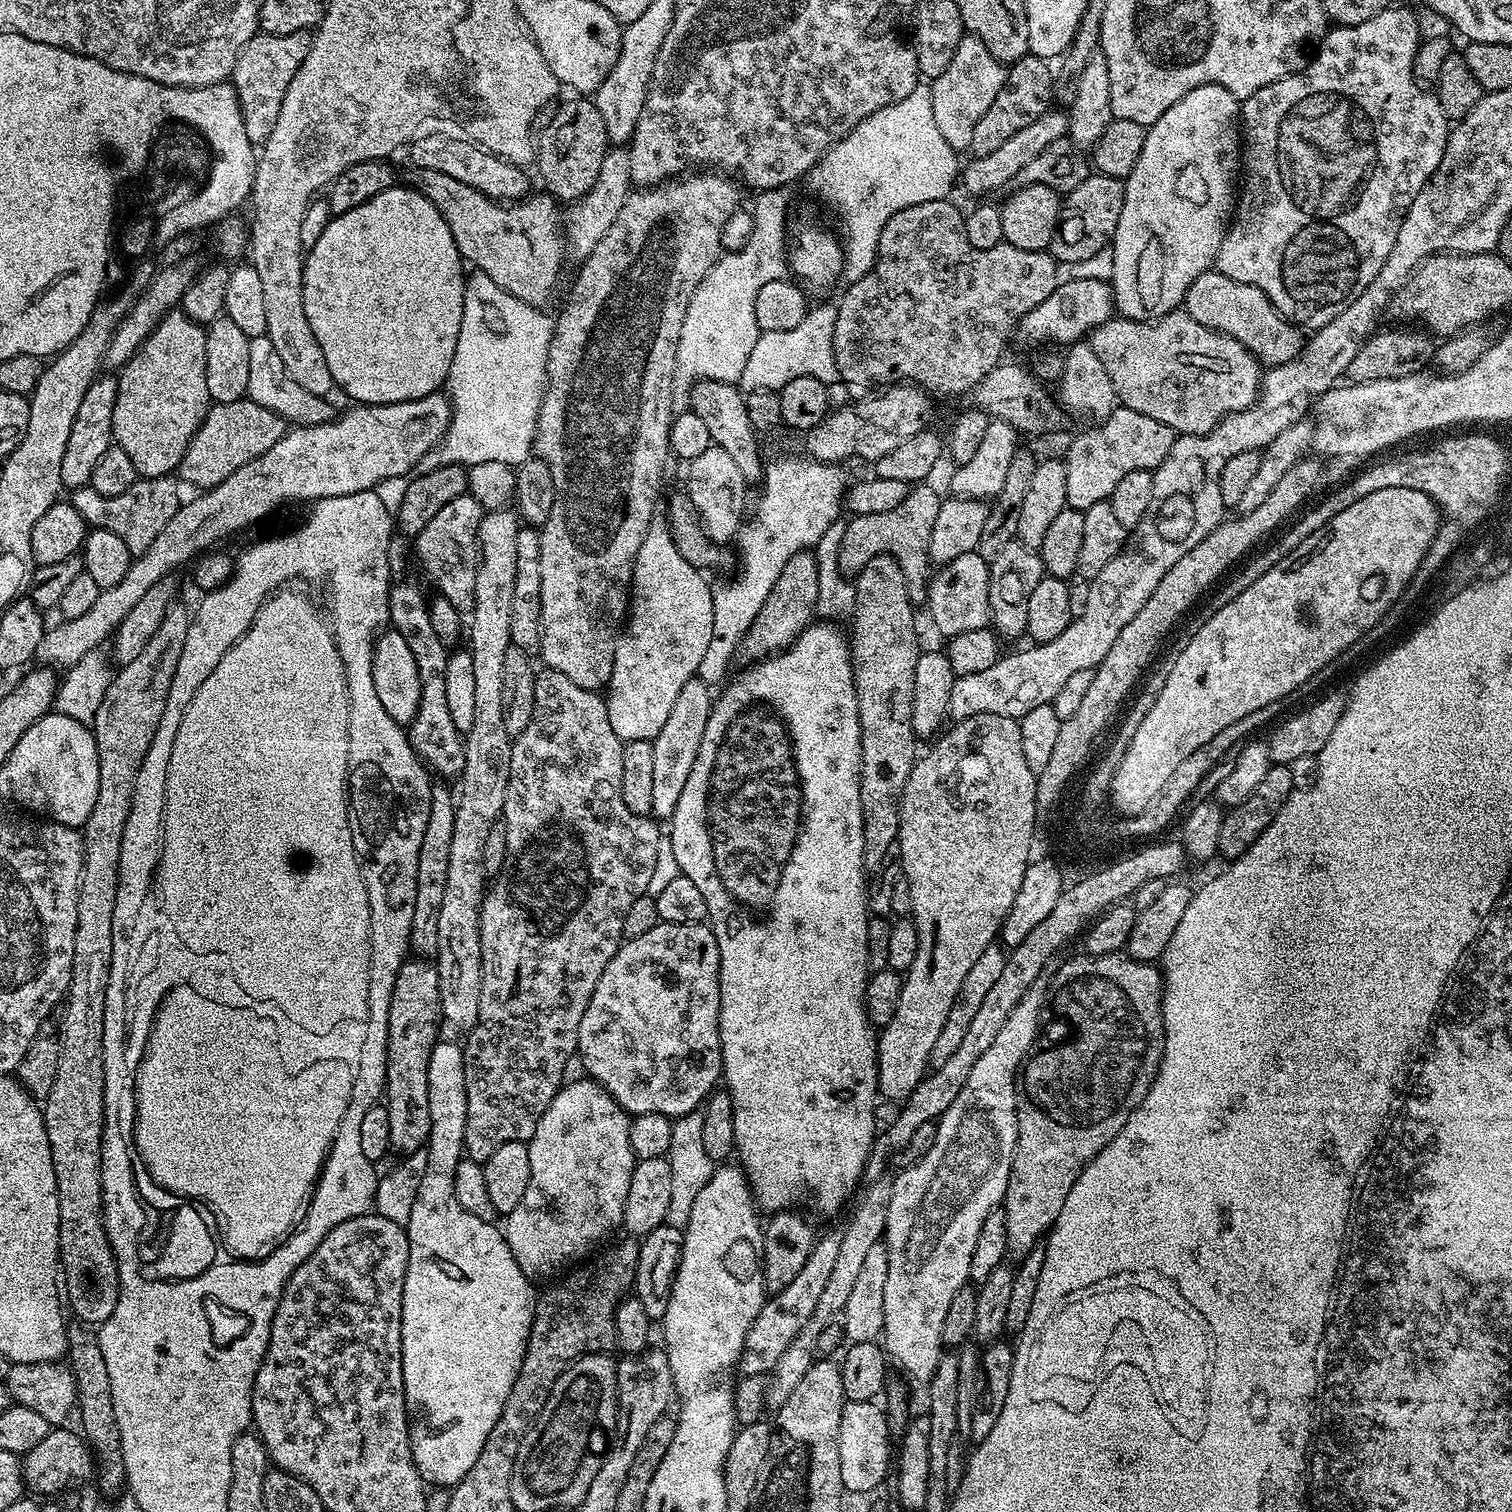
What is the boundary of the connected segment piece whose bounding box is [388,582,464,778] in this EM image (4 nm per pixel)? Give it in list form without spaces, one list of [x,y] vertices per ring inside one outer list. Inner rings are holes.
[[[393,583],[388,619],[394,631],[406,638],[414,654],[414,662],[418,662],[418,674],[422,678],[422,698],[418,702],[418,714],[406,728],[408,740],[429,773],[436,775],[437,772],[440,775],[437,777],[440,778],[459,777],[460,771],[464,769],[464,736],[454,726],[454,718],[450,718],[446,699],[446,662],[450,652],[438,638],[438,634],[434,634],[434,626],[430,626],[428,600],[420,593],[418,585]]]

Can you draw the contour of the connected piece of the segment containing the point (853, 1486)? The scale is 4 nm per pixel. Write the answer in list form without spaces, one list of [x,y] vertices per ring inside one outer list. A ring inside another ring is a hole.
[[[866,1402],[845,1403],[842,1410],[842,1426],[838,1430],[838,1454],[842,1466],[842,1482],[849,1493],[868,1492],[876,1488],[884,1479],[889,1479],[890,1465],[894,1460],[894,1444],[888,1441],[890,1429],[888,1417],[879,1403]]]

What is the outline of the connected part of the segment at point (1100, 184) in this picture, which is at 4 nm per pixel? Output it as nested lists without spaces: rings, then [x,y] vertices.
[[[1088,175],[1082,186],[1074,186],[1074,190],[1063,197],[1057,228],[1047,251],[1061,265],[1071,266],[1109,247],[1114,230],[1118,230],[1118,217],[1122,215],[1123,201],[1124,180],[1121,177]]]

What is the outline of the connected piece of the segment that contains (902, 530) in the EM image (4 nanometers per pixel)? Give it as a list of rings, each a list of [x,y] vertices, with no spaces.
[[[920,482],[909,487],[904,502],[894,507],[894,510],[885,510],[880,514],[853,515],[844,525],[842,546],[838,552],[840,569],[846,574],[855,574],[878,554],[886,553],[893,556],[906,578],[908,593],[913,605],[920,606],[928,598],[928,582],[930,579],[930,534],[934,534],[934,522],[938,519],[938,510],[942,503],[931,483]]]

